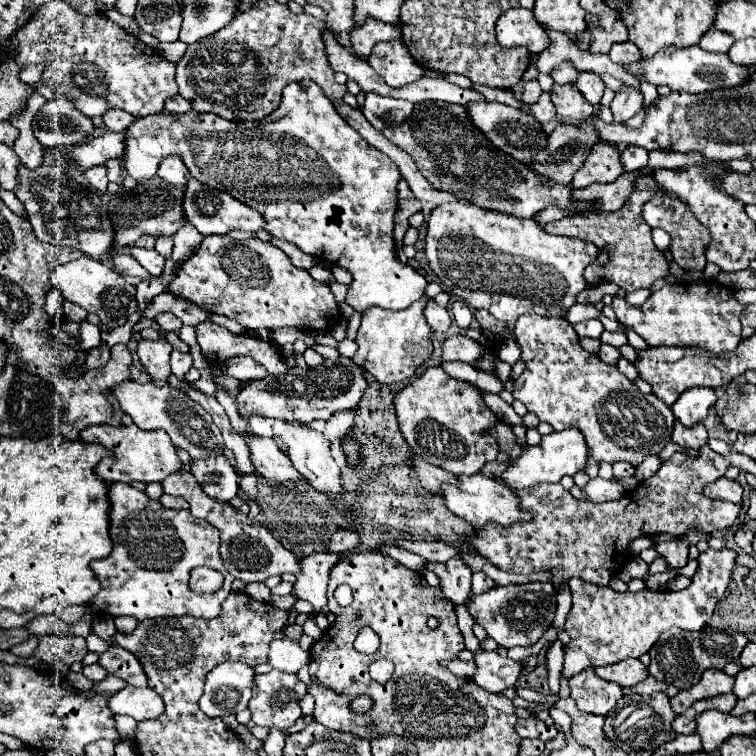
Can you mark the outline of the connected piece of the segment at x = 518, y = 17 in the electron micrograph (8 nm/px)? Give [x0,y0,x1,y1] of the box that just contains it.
[496,8,550,54]

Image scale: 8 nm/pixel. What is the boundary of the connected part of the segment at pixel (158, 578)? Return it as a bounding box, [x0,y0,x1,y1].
[90,484,234,620]

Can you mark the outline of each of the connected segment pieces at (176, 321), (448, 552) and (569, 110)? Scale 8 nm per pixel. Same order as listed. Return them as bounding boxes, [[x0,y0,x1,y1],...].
[[156,312,182,332],[392,540,456,562],[552,84,594,120]]

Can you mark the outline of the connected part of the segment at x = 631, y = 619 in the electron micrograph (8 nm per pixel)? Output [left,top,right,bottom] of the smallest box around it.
[564,550,736,676]

